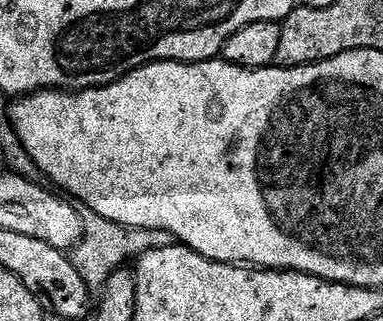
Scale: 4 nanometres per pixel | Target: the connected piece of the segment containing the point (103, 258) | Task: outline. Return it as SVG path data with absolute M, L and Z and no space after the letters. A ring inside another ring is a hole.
M93 210L82 211L85 224L85 234L81 242L70 253L72 263L76 270L83 276L83 282L87 284L90 297L99 298L107 286L108 277L113 271L120 269L129 258L140 257L155 248L167 248L178 245L176 236L163 229L135 228L131 225L121 225L115 221L109 221L99 216Z

